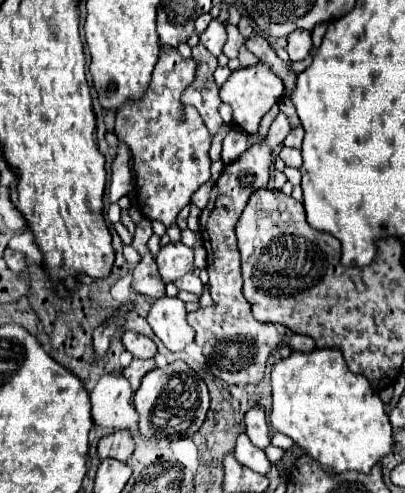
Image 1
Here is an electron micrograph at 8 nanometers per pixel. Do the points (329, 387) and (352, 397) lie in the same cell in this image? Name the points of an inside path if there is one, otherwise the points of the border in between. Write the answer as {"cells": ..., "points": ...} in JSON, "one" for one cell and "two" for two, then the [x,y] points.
{"cells":"one","points":[[341,392]]}

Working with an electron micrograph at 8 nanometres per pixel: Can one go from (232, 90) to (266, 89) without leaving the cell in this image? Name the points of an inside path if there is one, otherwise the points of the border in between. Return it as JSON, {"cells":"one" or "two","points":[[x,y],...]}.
{"cells":"one","points":[[249,89]]}

